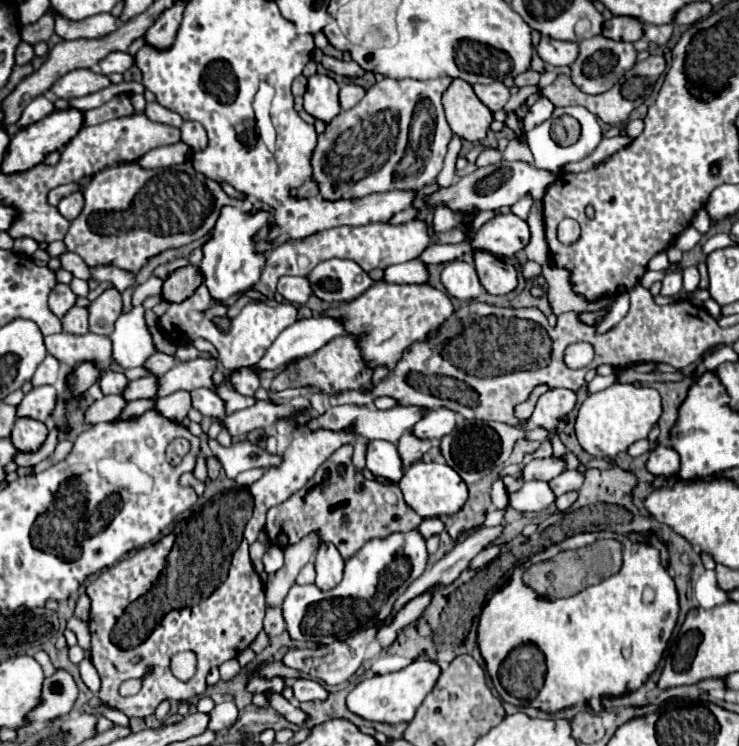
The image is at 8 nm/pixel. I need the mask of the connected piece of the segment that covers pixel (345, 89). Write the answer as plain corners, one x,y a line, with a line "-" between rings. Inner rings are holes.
346,84
340,88
340,108
342,110
350,110
352,106
356,106
364,96
364,88
354,86
354,84

